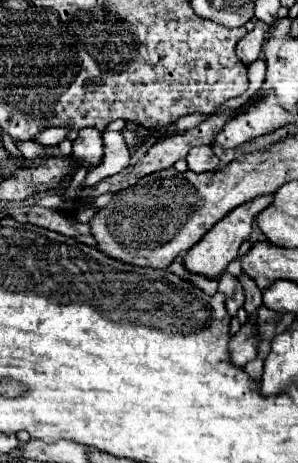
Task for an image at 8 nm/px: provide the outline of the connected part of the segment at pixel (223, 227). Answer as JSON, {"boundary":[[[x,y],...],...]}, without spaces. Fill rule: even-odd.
{"boundary":[[[272,194],[268,196],[260,196],[252,202],[246,202],[238,208],[234,208],[228,216],[224,216],[194,248],[190,248],[186,252],[186,256],[182,258],[182,264],[184,268],[190,272],[190,274],[198,274],[198,276],[204,276],[204,278],[220,278],[220,274],[226,270],[226,266],[238,256],[238,248],[240,244],[250,236],[252,232],[252,222],[254,218],[258,216],[258,212],[262,212],[270,202],[272,202]]]}

